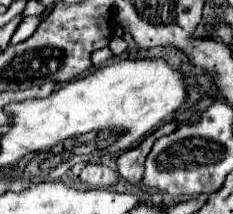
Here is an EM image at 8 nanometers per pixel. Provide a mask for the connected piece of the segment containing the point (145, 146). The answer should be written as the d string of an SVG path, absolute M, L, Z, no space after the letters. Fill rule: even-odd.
M166 123L166 125L162 125L158 131L154 131L150 137L146 137L138 147L134 147L134 149L122 153L122 155L116 159L118 173L120 173L126 181L130 181L130 183L134 183L134 185L140 185L142 179L144 179L144 161L146 161L150 149L152 149L152 145L156 143L156 139L160 139L160 137L164 137L164 135L168 135L168 133L172 133L176 127L178 127L176 123Z

